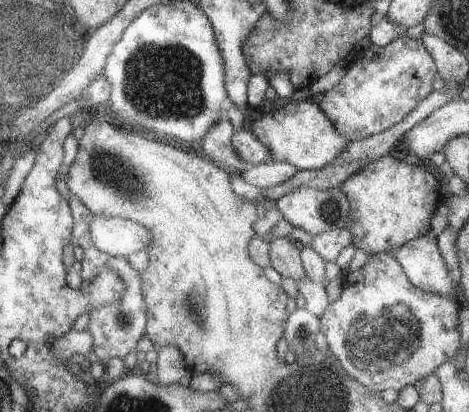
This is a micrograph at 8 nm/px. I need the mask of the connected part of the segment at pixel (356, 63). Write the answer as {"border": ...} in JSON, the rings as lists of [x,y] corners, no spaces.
{"border":[[[397,37],[385,46],[356,47],[345,75],[325,94],[313,97],[321,113],[348,143],[379,134],[408,115],[432,91],[436,68],[417,39]]]}

